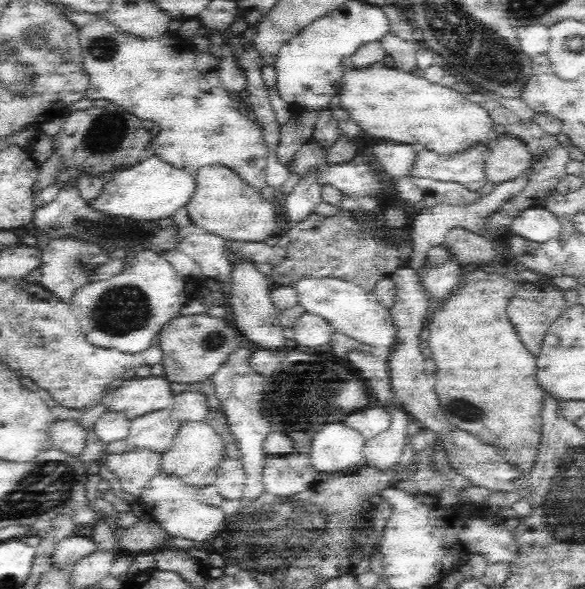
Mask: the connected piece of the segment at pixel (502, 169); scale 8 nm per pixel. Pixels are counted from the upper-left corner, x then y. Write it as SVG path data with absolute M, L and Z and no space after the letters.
M511 135L499 137L486 160L485 177L487 183L499 186L528 176L535 158L528 154L527 148Z

